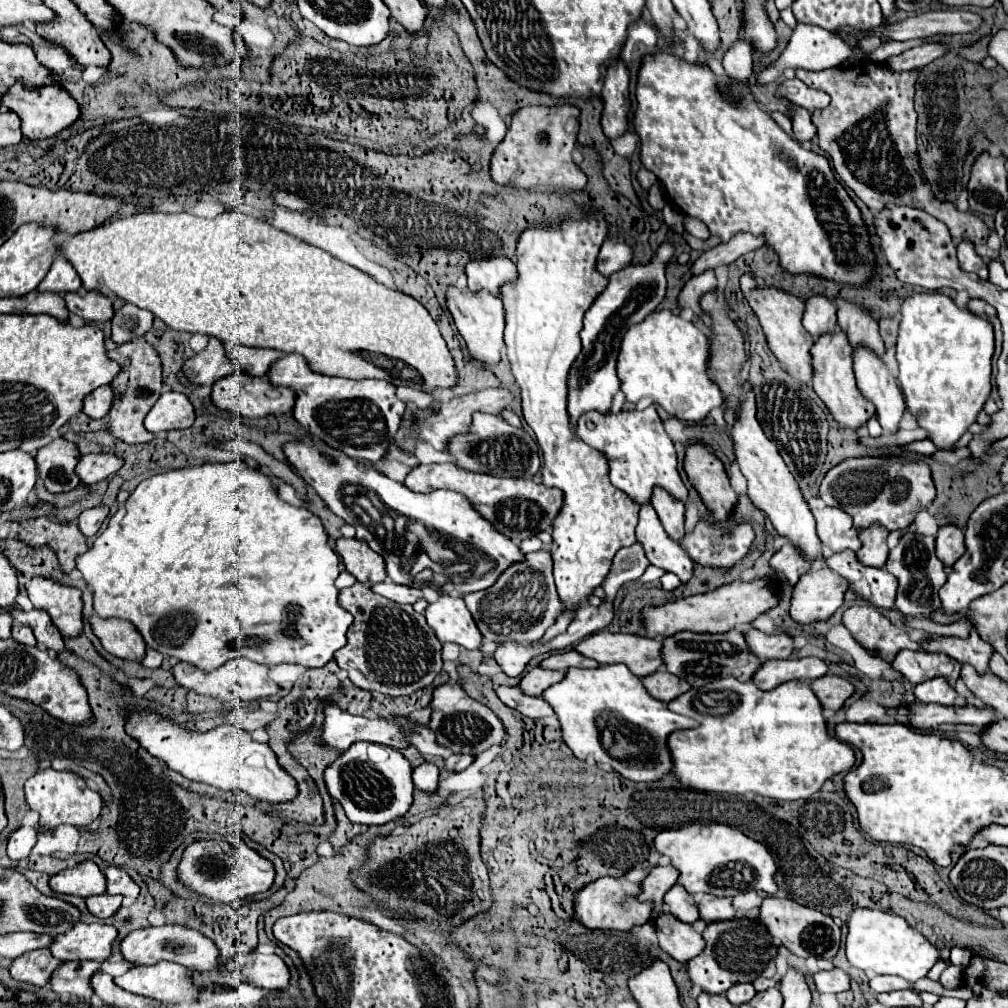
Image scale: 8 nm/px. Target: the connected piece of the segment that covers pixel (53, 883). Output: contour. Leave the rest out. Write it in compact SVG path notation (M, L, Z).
M81 862L73 868L67 868L51 876L49 886L57 894L73 894L73 896L89 898L91 894L105 892L105 876L95 862Z

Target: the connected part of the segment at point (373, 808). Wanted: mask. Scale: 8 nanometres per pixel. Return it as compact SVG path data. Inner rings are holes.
M355 742L333 764L325 768L327 792L343 806L355 824L381 826L403 816L413 802L413 780L409 760L387 746Z

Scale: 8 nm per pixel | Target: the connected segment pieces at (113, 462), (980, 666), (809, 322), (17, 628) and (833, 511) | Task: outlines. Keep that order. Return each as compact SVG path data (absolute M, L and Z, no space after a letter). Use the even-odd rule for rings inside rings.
M99 452L99 454L87 454L77 464L77 474L83 484L95 484L111 474L115 474L123 466L123 458L111 452Z
M975 630L969 632L969 638L929 638L923 642L923 650L947 654L959 664L975 666L977 672L985 672L989 668L989 658L993 652L991 644L981 640Z
M819 294L809 296L805 302L805 314L803 314L805 330L809 330L813 338L825 332L835 332L837 330L835 312L837 312L835 304L825 296L819 296Z
M13 624L13 638L17 642L21 642L21 644L27 644L27 646L35 646L37 644L35 634L25 624Z
M813 508L813 516L817 522L817 536L823 544L827 544L833 552L841 550L859 550L859 530L853 526L853 520L847 512L839 508Z

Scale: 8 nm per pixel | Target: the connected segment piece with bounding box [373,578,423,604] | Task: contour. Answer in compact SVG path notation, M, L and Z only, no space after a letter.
M389 578L373 584L373 590L381 596L385 596L387 600L393 600L397 604L415 604L417 600L423 598L423 592L417 588L409 588L409 586L401 586L401 584L393 584Z

